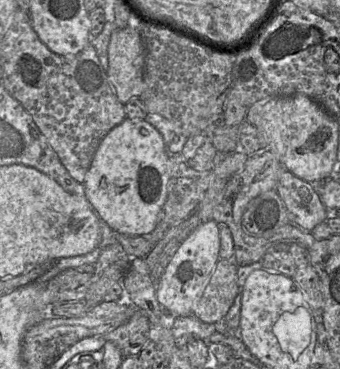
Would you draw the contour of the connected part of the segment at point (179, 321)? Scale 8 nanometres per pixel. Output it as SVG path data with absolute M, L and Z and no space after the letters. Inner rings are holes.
M194 315L173 317L172 335L176 345L182 349L193 338L207 342L215 332L225 333L231 331L222 321L217 324L205 323Z

